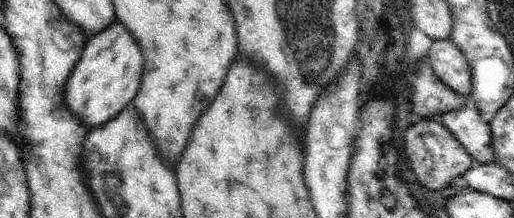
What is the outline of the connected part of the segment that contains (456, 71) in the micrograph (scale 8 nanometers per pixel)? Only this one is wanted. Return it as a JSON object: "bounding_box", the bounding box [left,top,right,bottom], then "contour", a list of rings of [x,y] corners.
{"bounding_box":[426,40,472,96],"contour":[[[435,40],[429,48],[426,61],[433,72],[453,92],[467,96],[472,91],[472,72],[464,54],[450,40]]]}

